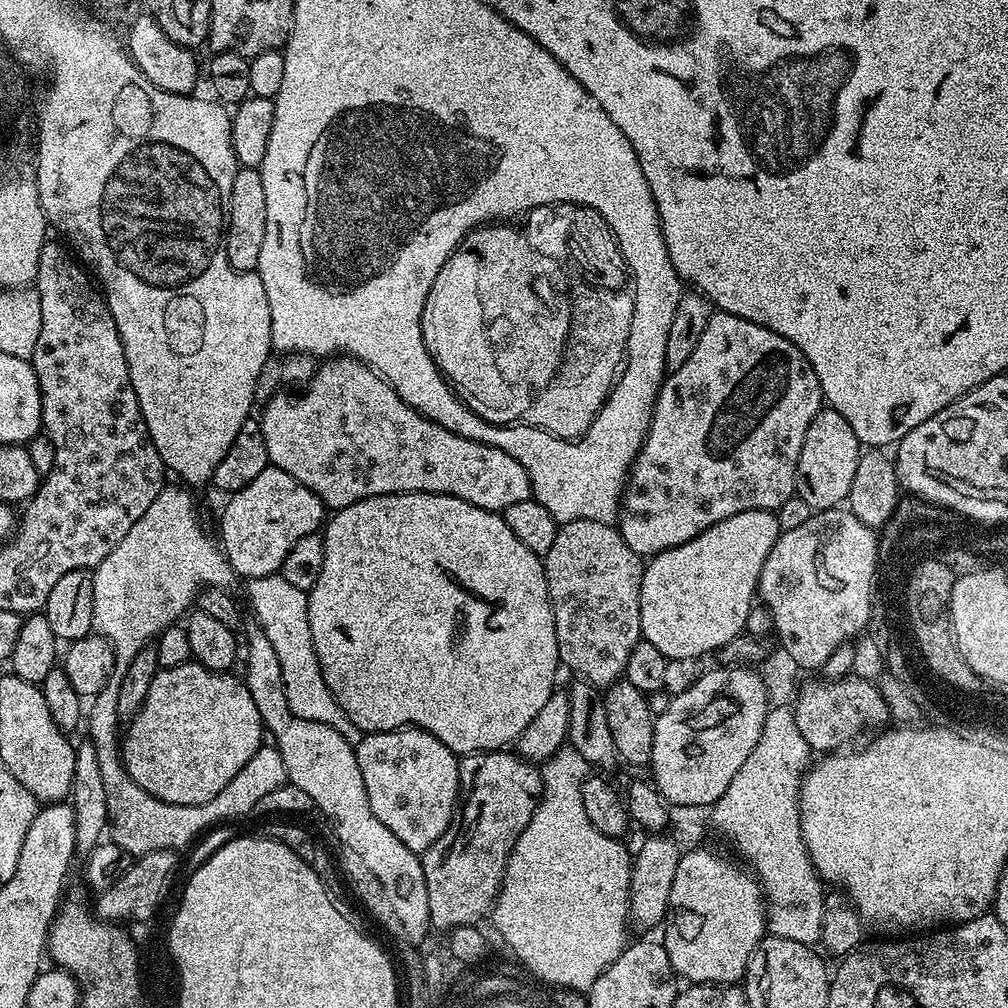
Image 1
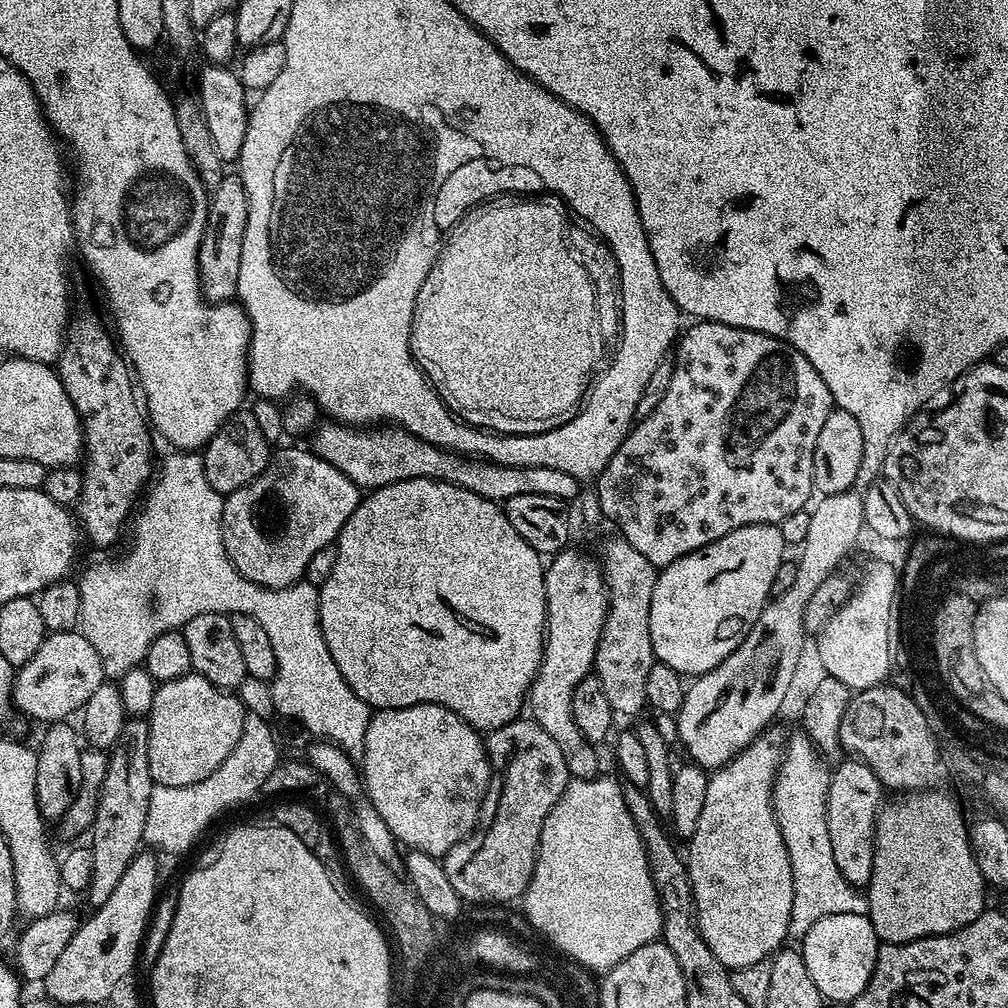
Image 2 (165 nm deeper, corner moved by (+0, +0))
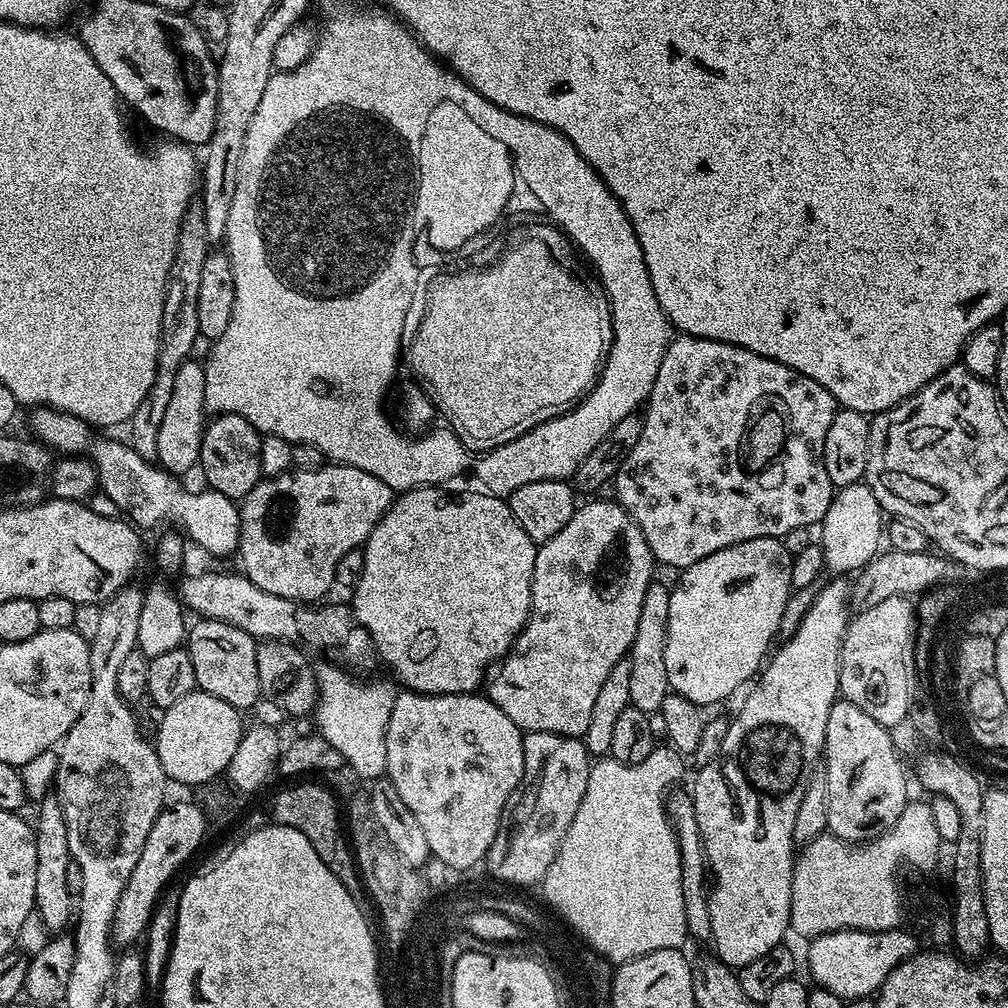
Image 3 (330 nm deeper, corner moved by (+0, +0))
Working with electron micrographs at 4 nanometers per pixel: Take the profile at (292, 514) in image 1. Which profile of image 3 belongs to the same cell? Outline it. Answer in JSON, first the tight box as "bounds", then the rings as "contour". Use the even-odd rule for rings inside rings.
{"bounds":[238,462,393,602],"contour":[[[326,462],[314,470],[298,468],[280,476],[261,479],[239,505],[238,557],[244,567],[241,568],[243,575],[254,582],[254,586],[266,590],[266,594],[274,594],[278,598],[297,602],[323,601],[323,596],[334,588],[338,558],[342,558],[346,550],[354,550],[363,545],[374,526],[378,526],[386,514],[393,499],[392,488],[386,486],[386,482],[374,478],[374,474],[366,474],[366,470],[358,470],[358,466],[337,462]]]}

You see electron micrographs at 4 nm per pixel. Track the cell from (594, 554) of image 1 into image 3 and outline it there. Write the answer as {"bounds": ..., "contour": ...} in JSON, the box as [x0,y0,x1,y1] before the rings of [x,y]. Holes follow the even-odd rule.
{"bounds":[626,582,670,713],"contour":[[[653,582],[642,601],[642,614],[638,618],[638,634],[634,634],[632,651],[626,659],[630,662],[631,707],[646,713],[659,712],[662,698],[670,691],[666,678],[666,630],[670,622],[670,588],[666,583]]]}

